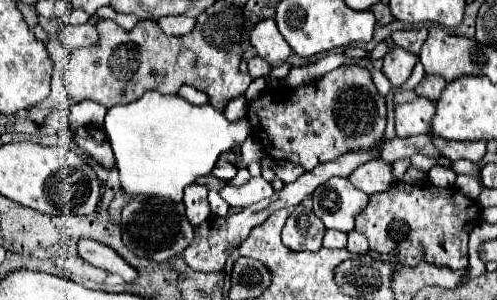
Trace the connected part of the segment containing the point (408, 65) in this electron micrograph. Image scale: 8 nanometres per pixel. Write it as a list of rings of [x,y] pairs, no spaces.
[[[395,46],[395,48],[383,58],[383,68],[381,68],[381,70],[383,70],[383,74],[391,80],[393,88],[401,88],[401,86],[409,80],[411,70],[413,70],[413,66],[415,66],[417,60],[419,60],[419,58],[417,58],[415,54],[407,52],[407,50],[399,48],[399,46]]]

